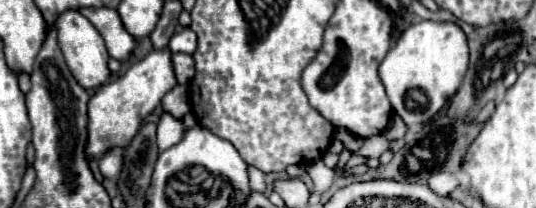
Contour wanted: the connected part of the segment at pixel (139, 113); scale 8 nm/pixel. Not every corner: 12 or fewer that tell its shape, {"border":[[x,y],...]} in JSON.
{"border":[[151,51],[87,105],[87,159],[127,147],[175,87]]}

